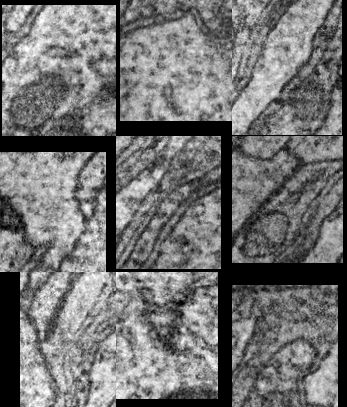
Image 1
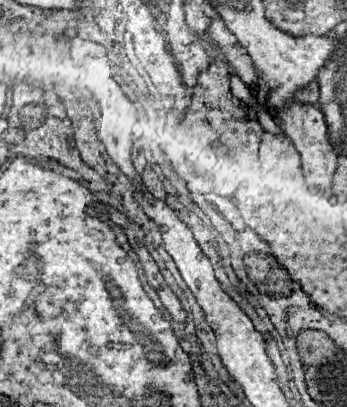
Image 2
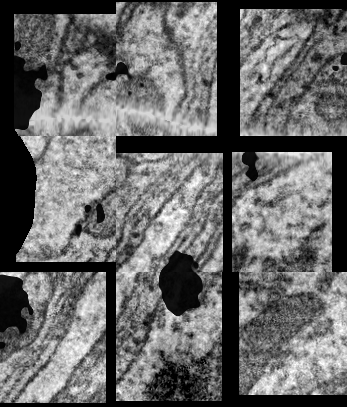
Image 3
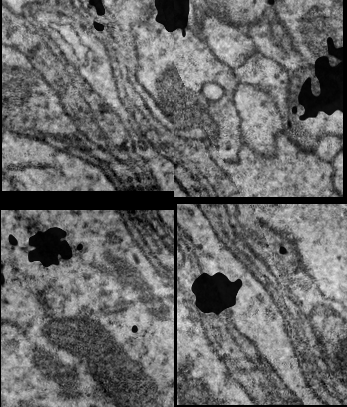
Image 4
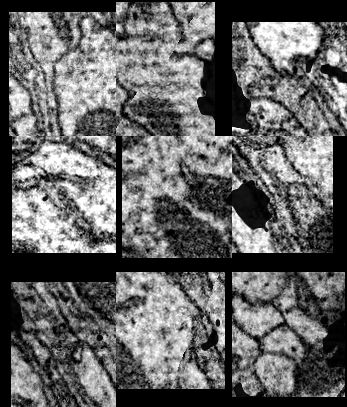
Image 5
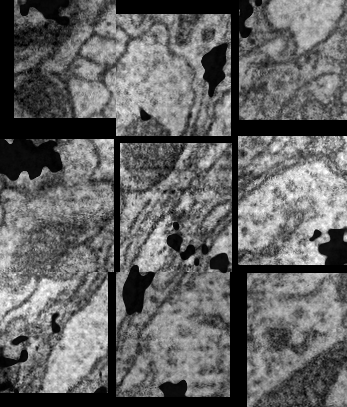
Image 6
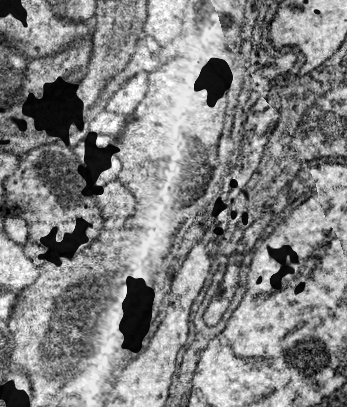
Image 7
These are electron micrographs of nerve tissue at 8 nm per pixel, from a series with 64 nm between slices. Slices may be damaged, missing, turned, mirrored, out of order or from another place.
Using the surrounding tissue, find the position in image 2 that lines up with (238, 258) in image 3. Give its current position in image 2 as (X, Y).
(108, 289)

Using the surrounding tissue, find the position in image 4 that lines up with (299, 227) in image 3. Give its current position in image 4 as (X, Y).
(42, 224)

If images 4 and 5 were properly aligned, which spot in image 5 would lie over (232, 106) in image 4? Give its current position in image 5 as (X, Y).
(253, 376)

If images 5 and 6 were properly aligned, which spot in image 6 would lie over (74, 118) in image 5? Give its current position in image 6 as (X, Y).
(171, 130)

